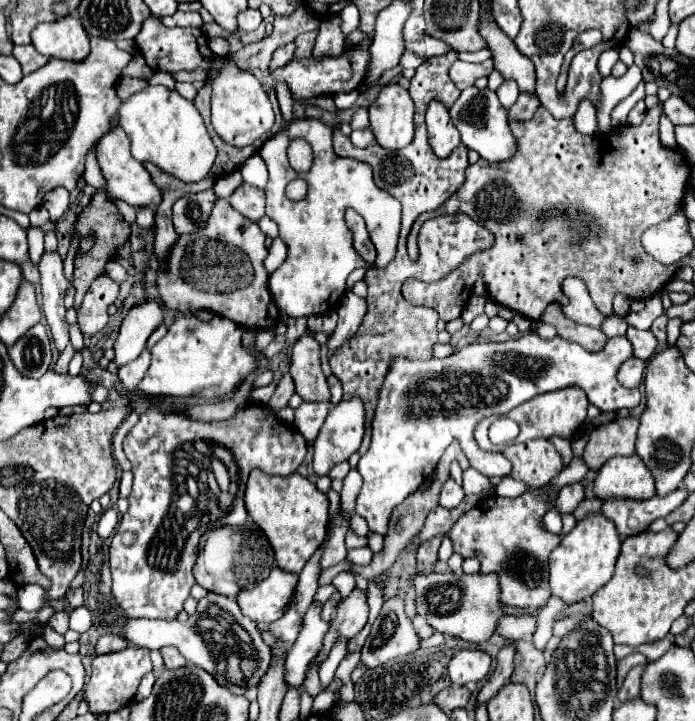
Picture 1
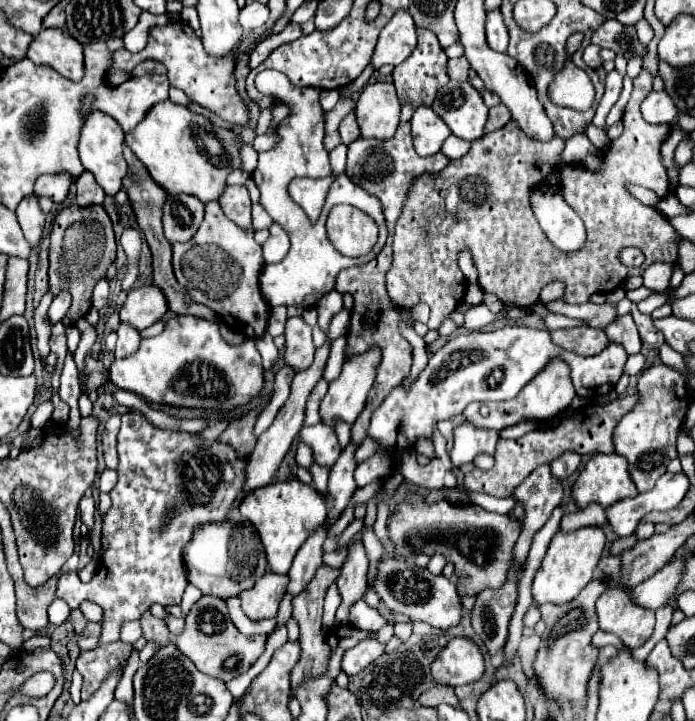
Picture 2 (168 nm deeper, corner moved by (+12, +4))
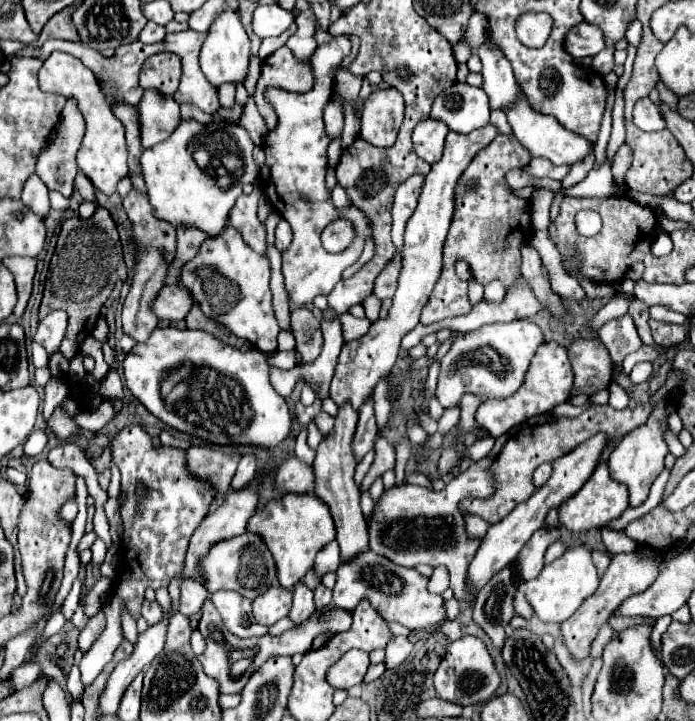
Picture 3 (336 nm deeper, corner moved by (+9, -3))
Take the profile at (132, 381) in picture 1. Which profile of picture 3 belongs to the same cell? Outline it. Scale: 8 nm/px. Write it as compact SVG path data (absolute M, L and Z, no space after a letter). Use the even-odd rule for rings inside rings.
M131 189L131 193L123 199L123 207L133 223L133 239L135 239L137 249L141 251L141 259L137 261L135 271L133 271L133 283L123 303L121 323L123 323L123 333L133 337L137 343L143 343L147 341L151 331L157 327L157 319L151 313L149 303L155 299L157 291L163 287L167 267L175 257L175 227L167 225L167 221L159 221L159 217L155 217L155 211L151 209L151 203L147 201L147 195L135 189Z

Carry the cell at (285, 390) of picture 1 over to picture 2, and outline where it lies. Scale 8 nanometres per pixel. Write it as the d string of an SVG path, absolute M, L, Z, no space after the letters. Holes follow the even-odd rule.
M250 412L246 414L242 420L238 422L232 422L222 434L220 434L220 442L224 440L228 446L232 444L232 448L236 450L236 454L240 454L240 458L248 458L254 450L254 444L256 444L256 438L252 434L254 430L254 422L256 422L256 416L258 412Z

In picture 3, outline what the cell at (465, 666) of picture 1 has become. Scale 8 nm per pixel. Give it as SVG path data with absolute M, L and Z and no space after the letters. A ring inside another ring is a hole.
M465 635L457 641L453 641L445 653L445 657L441 659L439 669L435 671L435 689L437 695L441 699L459 703L459 705L475 705L481 701L487 701L493 697L495 689L499 687L501 679L495 671L493 659L489 655L489 651L485 649L485 645L481 643L481 639Z

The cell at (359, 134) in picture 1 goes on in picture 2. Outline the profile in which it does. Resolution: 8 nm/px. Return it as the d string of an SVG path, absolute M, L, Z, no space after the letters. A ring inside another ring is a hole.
M340 144L338 148L334 148L330 152L330 166L332 166L332 174L334 176L344 174L344 166L346 166L346 144Z

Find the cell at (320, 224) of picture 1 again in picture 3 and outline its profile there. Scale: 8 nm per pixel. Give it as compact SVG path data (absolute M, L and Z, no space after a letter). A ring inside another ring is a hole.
M339 35L333 37L329 45L321 45L315 49L311 63L315 71L315 87L309 93L287 93L285 89L265 89L267 101L273 105L277 113L277 127L267 135L263 143L263 151L267 155L265 167L261 167L259 185L263 185L265 195L269 197L271 205L277 207L279 215L291 225L293 229L293 243L287 253L283 253L283 277L285 277L285 291L289 295L289 303L295 307L311 305L317 295L329 295L331 289L339 283L341 273L351 267L363 253L365 241L373 237L371 223L367 215L355 207L347 205L337 209L331 199L331 191L325 185L325 169L327 169L327 145L331 139L323 129L323 109L333 93L331 69L341 65L343 57L349 55L351 43ZM269 183L275 189L275 195L269 191ZM309 199L309 201L303 201ZM337 217L351 219L357 227L357 237L347 253L327 253L321 245L321 231Z

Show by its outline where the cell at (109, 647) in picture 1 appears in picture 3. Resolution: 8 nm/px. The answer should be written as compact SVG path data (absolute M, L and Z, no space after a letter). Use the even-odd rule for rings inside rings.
M103 613L95 615L93 619L89 619L87 627L79 635L79 649L83 653L87 653L87 649L91 649L91 645L97 641L97 637L103 633L103 629L105 629L105 617L103 617Z

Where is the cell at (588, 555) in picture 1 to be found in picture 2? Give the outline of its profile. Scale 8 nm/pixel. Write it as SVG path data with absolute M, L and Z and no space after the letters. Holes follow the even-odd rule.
M588 526L588 528L580 528L576 532L558 532L548 550L546 556L542 560L542 566L538 568L534 582L532 582L532 596L538 604L566 604L570 600L574 600L580 590L594 578L598 560L602 558L604 552L604 532L598 526Z

